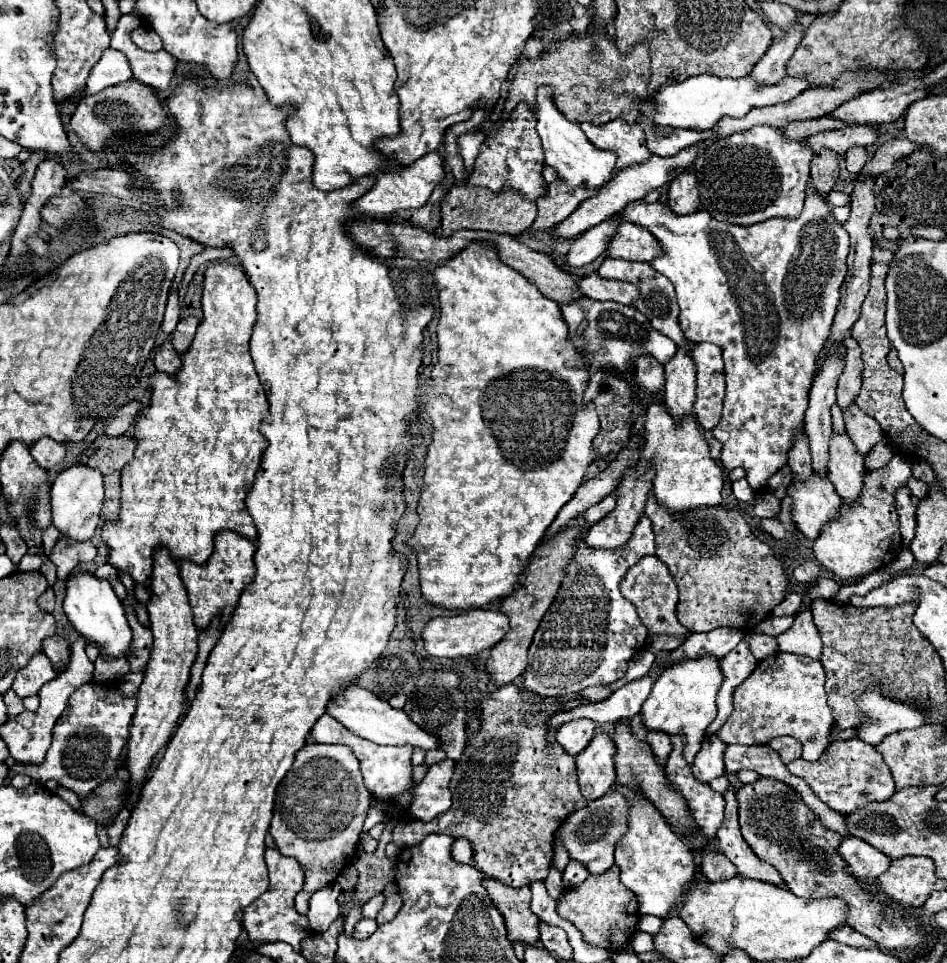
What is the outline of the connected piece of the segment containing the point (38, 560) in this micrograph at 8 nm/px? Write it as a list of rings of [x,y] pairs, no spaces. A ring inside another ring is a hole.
[[[25,554],[18,564],[19,571],[39,571],[43,564],[41,556]]]

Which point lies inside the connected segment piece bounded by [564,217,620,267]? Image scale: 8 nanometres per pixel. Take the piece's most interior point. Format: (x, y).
(593, 243)

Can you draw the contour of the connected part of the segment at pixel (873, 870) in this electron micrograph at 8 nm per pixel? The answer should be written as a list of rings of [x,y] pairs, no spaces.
[[[844,837],[838,847],[838,855],[844,857],[850,873],[858,879],[874,879],[882,875],[892,863],[884,853],[856,837]]]

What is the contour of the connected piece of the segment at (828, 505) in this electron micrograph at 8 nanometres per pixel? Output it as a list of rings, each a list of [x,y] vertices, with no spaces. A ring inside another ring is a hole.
[[[812,473],[808,481],[792,481],[788,495],[792,499],[792,519],[808,539],[820,535],[822,525],[838,515],[842,503],[830,479],[820,477],[820,473]]]

